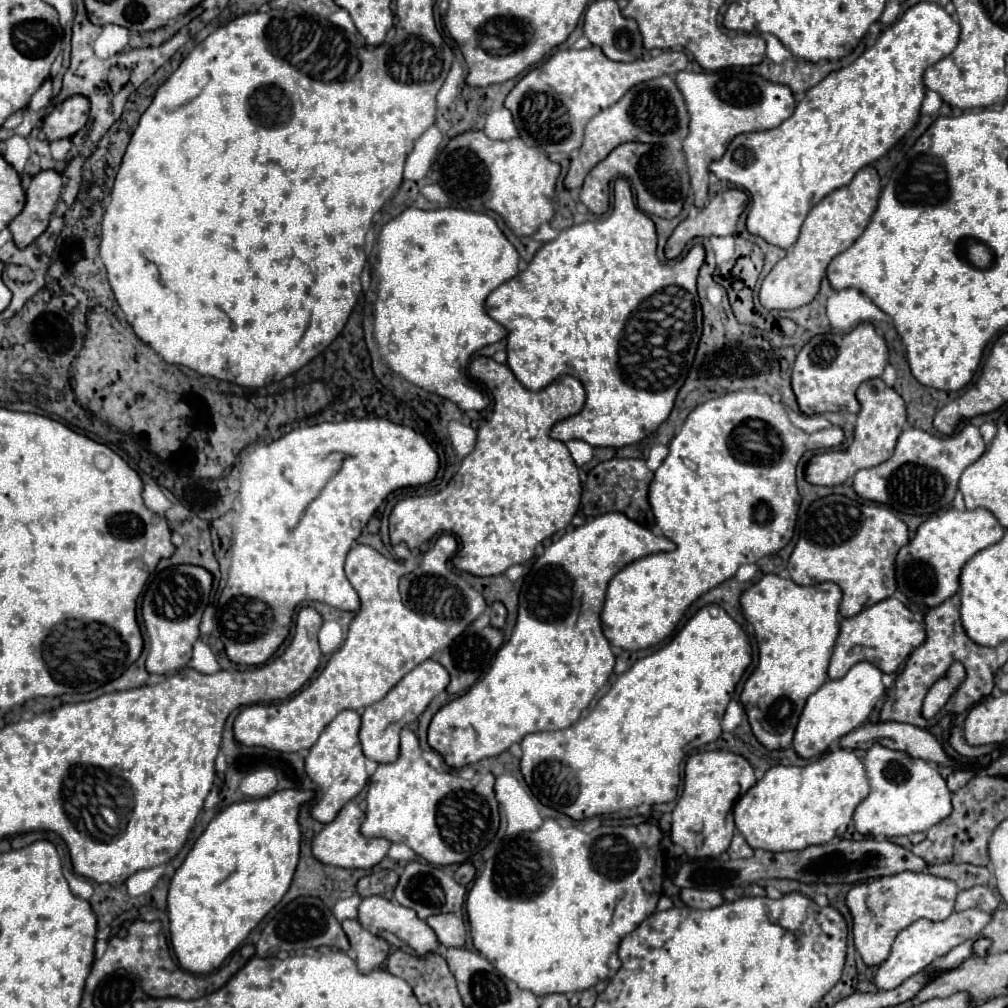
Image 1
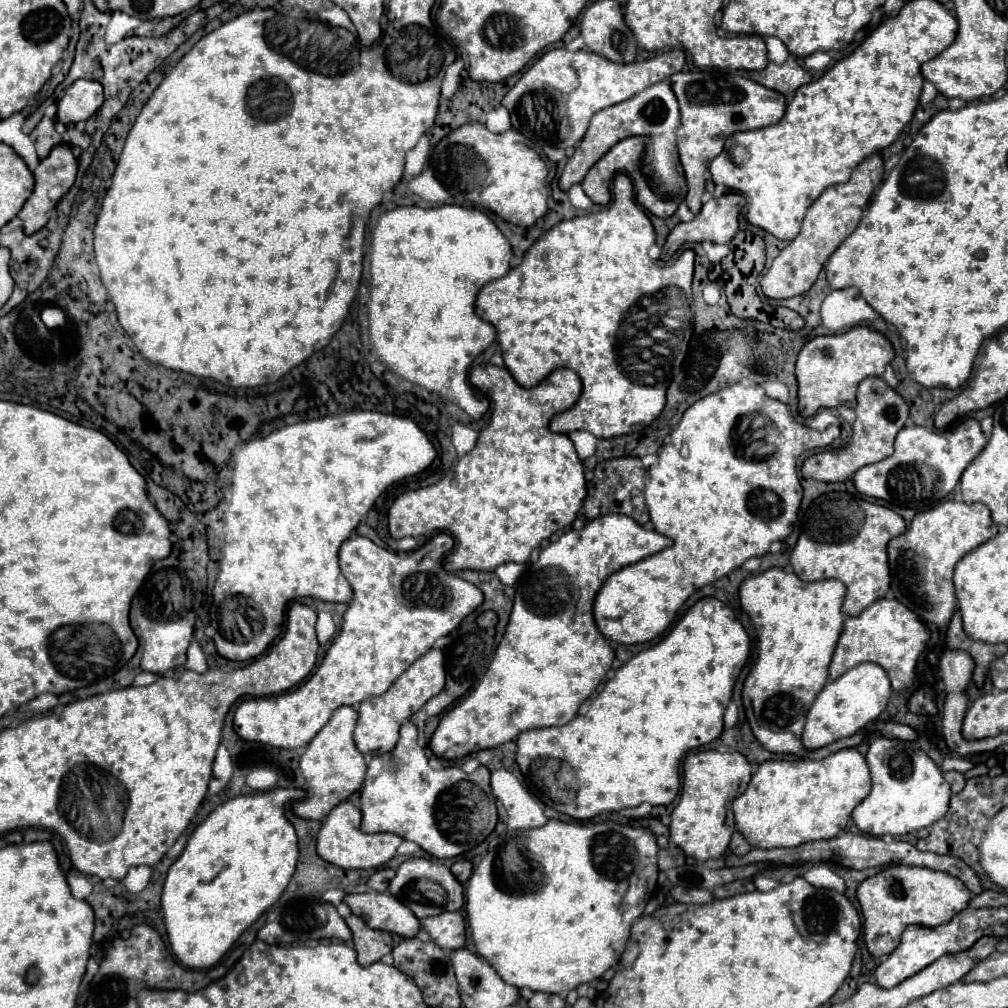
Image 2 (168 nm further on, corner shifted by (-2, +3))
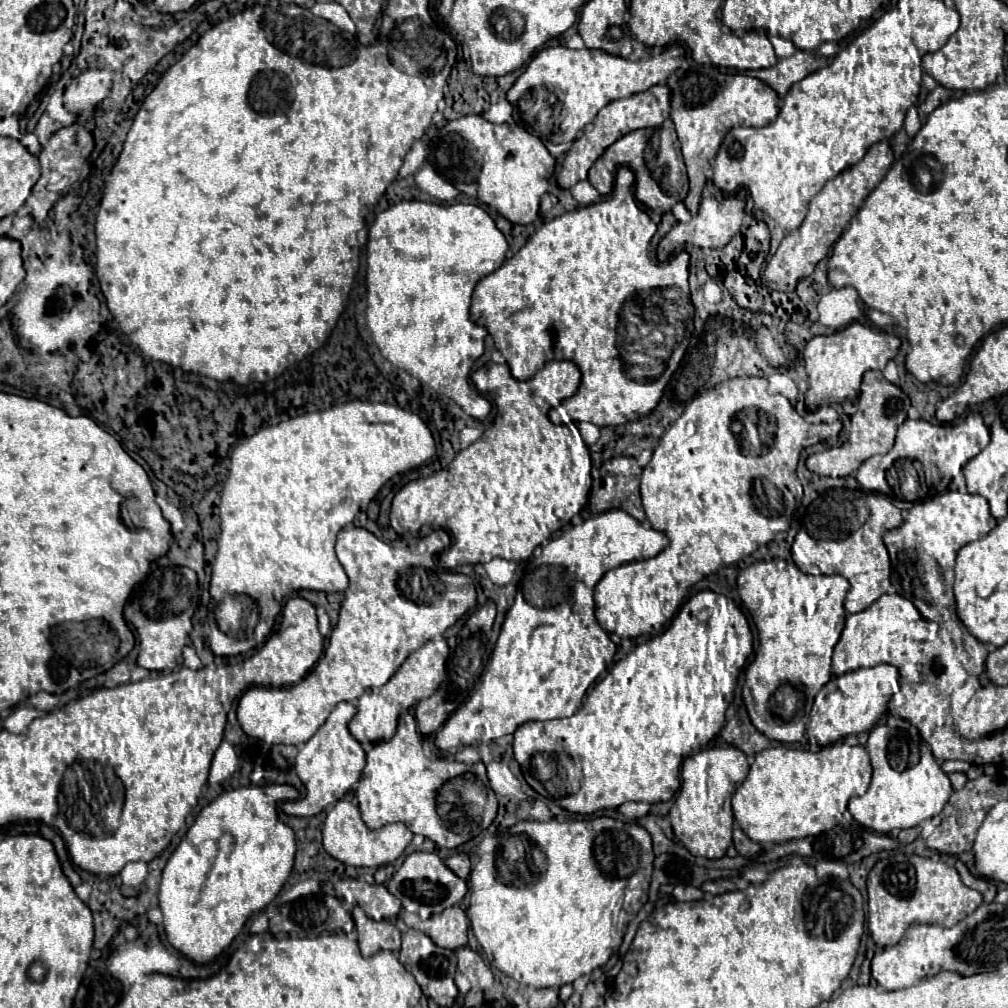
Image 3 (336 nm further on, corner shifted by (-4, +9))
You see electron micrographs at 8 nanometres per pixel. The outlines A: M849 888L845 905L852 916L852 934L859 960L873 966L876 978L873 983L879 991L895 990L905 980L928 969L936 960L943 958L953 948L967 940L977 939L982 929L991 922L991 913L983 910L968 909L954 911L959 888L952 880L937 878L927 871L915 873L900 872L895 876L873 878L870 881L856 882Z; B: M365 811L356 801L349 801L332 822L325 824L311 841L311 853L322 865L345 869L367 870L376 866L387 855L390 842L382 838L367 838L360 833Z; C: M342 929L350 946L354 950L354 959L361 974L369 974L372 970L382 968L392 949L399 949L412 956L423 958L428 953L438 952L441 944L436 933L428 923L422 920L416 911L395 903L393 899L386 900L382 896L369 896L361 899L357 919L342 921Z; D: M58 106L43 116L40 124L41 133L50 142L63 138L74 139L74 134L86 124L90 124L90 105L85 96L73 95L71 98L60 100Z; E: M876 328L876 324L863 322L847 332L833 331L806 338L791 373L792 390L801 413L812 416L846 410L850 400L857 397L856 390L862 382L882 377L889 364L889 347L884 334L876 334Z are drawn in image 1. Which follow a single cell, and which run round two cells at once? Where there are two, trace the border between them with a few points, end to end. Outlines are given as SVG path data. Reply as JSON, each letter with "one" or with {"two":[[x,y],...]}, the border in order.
{"A":{"two":[[953,911],[938,921],[920,918],[904,927],[893,939],[887,956],[875,969]]},"B":"one","C":{"two":[[357,918],[366,929],[379,937],[383,937],[392,948]]},"D":"one","E":"one"}

